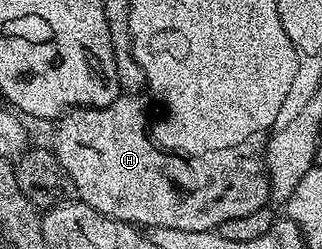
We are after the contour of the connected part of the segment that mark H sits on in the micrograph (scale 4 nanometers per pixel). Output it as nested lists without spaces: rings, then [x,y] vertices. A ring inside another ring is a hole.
[[[119,95],[107,106],[75,108],[59,117],[54,130],[54,154],[64,164],[64,172],[72,176],[74,193],[96,212],[118,222],[128,222],[139,228],[180,228],[180,232],[217,231],[224,220],[248,216],[248,212],[263,209],[271,201],[270,175],[266,172],[264,147],[275,122],[259,127],[230,146],[208,150],[183,150],[167,146],[158,138],[157,125],[148,124],[148,110],[138,102],[137,95]]]

